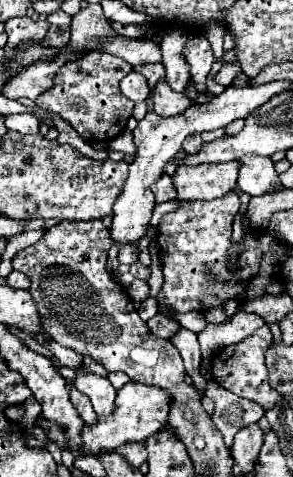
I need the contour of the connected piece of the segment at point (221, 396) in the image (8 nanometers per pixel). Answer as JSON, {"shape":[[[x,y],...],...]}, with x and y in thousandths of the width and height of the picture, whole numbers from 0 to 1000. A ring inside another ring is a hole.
{"shape":[[[717,801],[703,813],[703,830],[730,843],[737,860],[724,872],[724,885],[737,889],[737,897],[751,901],[771,935],[785,939],[795,929],[799,914],[826,897],[840,895],[833,885],[881,885],[894,876],[894,851],[881,851],[874,843],[833,839],[778,818],[765,818],[758,809],[744,809],[737,801]]]}

